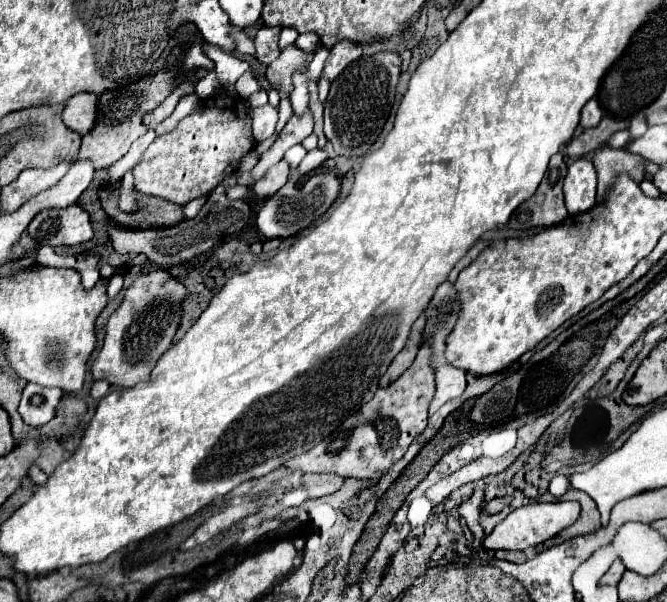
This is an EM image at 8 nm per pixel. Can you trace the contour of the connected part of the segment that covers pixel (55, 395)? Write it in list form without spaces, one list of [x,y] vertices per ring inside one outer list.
[[[28,383],[22,393],[18,413],[28,427],[32,429],[42,427],[56,415],[60,397],[62,397],[62,389],[48,389],[36,383]]]

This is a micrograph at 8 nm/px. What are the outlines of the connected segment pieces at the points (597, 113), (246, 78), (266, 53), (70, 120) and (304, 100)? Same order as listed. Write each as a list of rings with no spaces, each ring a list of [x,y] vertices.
[[[590,99],[590,101],[584,105],[584,109],[582,109],[580,125],[582,125],[584,129],[588,129],[588,127],[596,127],[596,125],[600,123],[602,117],[604,117],[604,111],[600,109],[598,101],[596,101],[596,99]]]
[[[248,70],[235,83],[235,89],[239,94],[253,94],[260,89],[258,81],[253,78],[254,74]]]
[[[262,27],[258,31],[258,35],[254,37],[254,47],[256,47],[256,53],[254,53],[254,59],[268,65],[272,63],[280,51],[278,51],[278,35],[280,35],[282,29],[276,29],[276,27]]]
[[[80,93],[68,99],[62,111],[64,125],[70,125],[70,129],[80,135],[88,133],[96,119],[96,101],[98,101],[98,95],[92,95],[92,93]]]
[[[292,91],[290,101],[296,115],[304,115],[308,111],[308,91]]]

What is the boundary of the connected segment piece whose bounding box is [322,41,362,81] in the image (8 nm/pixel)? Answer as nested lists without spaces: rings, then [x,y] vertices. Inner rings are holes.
[[[340,41],[340,43],[336,43],[332,47],[332,51],[330,51],[330,59],[326,61],[326,67],[324,67],[322,75],[332,81],[334,77],[340,75],[340,71],[344,71],[360,55],[362,55],[362,47],[360,45],[356,45],[352,41]]]

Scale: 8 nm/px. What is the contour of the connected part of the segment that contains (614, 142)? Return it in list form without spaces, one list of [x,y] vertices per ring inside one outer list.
[[[618,131],[618,133],[614,133],[614,135],[608,139],[608,147],[612,147],[612,149],[622,149],[622,147],[628,145],[628,141],[630,141],[630,133],[628,133],[628,131]]]

